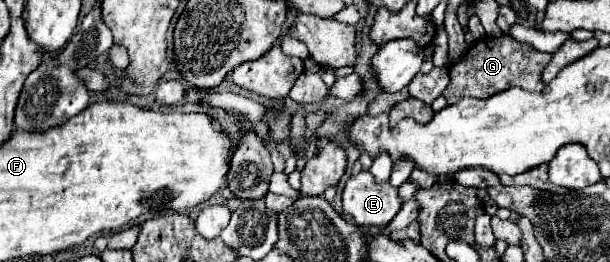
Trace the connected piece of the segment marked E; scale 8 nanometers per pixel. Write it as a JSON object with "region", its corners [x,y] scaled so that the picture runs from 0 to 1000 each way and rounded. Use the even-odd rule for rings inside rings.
{"region":[[[590,653],[570,683],[561,767],[564,813],[574,821],[584,859],[613,874],[636,859],[659,790],[652,721],[643,714],[639,691],[616,698],[607,653]]]}

